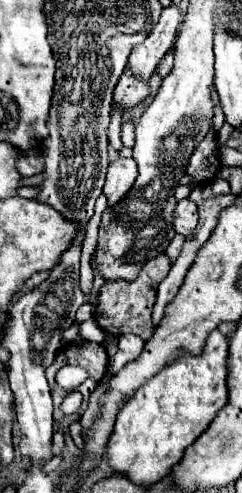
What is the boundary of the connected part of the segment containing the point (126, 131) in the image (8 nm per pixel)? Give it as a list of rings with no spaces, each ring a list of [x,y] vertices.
[[[128,119],[121,127],[121,140],[124,146],[132,148],[135,142],[134,122]]]

